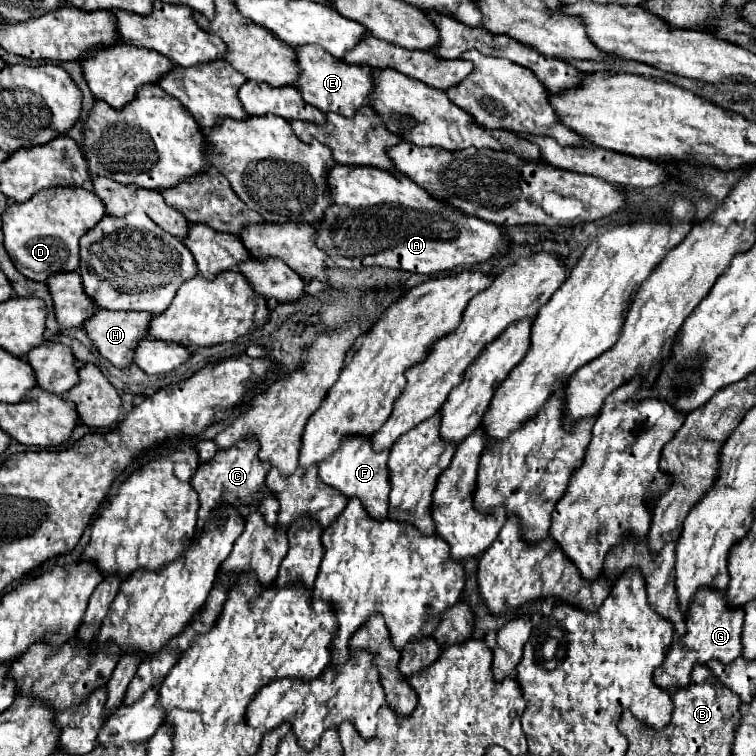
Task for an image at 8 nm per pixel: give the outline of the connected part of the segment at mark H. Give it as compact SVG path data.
M96 310L96 316L86 320L86 326L82 328L100 356L116 368L126 368L132 364L138 342L148 336L150 318L150 312Z

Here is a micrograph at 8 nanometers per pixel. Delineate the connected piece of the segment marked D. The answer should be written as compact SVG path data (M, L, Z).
M50 188L38 192L26 204L12 202L2 214L4 248L16 270L30 280L44 282L56 272L72 272L78 268L78 240L104 216L104 204L94 192L84 188Z

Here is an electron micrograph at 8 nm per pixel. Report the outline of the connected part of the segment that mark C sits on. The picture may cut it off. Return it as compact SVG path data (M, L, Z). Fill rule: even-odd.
M240 440L238 444L234 444L234 448L228 448L226 452L216 452L212 460L202 462L192 478L192 486L198 492L200 500L196 532L202 532L202 526L206 524L210 514L220 508L222 502L236 506L244 518L248 518L250 512L258 510L268 524L274 524L278 518L278 502L274 500L274 496L270 496L270 492L266 492L264 478L268 470L270 468L266 468L266 464L258 460L258 444L254 444L254 440Z

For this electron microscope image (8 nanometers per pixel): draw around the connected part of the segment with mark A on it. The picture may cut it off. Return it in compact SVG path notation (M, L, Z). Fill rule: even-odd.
M336 164L328 172L328 188L332 206L324 212L324 218L314 224L314 242L318 242L318 248L322 248L338 268L360 270L362 264L398 268L416 274L436 274L454 268L470 268L494 254L508 252L508 238L502 236L502 230L496 224L478 220L476 216L466 216L464 212L434 200L426 190L396 170L382 172L380 168L346 168Z

